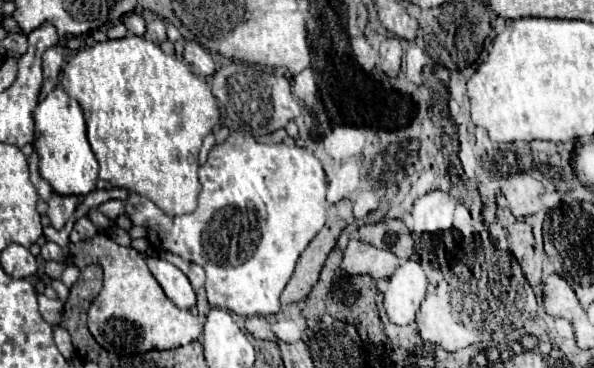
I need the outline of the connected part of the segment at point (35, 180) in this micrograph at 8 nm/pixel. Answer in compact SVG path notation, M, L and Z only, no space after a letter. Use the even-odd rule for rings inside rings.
M36 152L30 156L30 180L32 180L32 184L34 184L34 188L36 188L38 196L40 196L40 198L38 198L38 208L40 208L40 212L44 214L44 212L46 212L48 198L52 196L52 188L50 188L50 184L48 184L46 180L40 178L40 174L38 174L38 164L32 164L32 162L38 162Z

